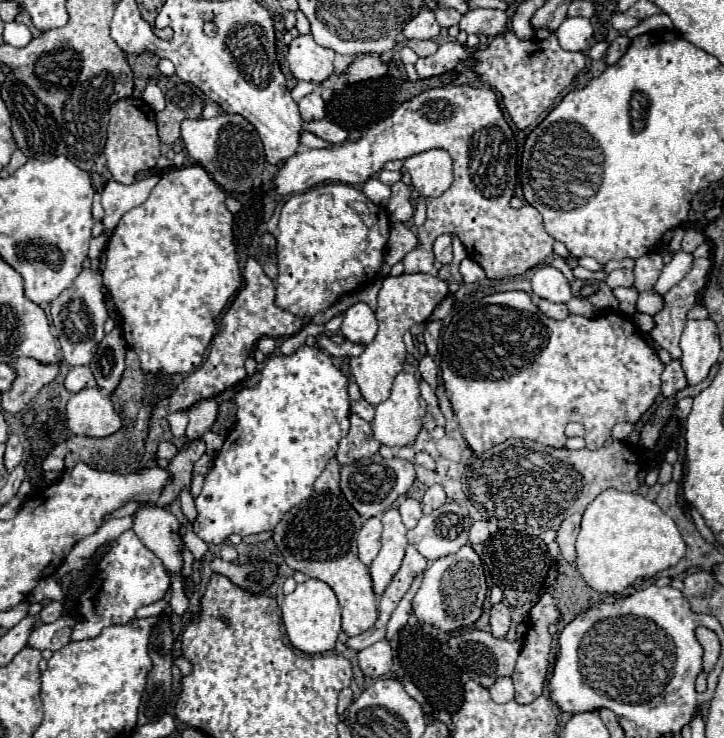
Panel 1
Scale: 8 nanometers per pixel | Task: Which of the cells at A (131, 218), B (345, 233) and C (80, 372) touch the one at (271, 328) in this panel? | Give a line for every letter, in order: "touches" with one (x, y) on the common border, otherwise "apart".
A: touches (235, 294)
B: touches (282, 307)
C: apart

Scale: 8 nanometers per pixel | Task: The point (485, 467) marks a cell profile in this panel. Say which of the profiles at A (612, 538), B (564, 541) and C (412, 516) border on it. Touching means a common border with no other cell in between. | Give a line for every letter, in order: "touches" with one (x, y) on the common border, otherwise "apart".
A: touches (608, 489)
B: touches (566, 517)
C: apart

